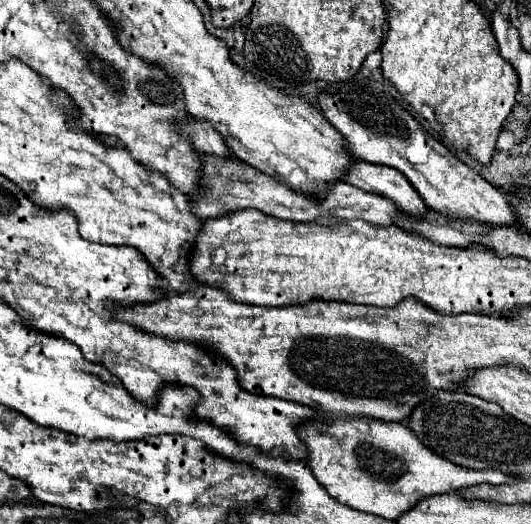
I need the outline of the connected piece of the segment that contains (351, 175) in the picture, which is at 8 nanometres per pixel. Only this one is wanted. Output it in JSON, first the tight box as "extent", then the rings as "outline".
{"extent":[343,161,429,217],"outline":[[[355,161],[351,165],[351,171],[343,177],[343,181],[381,197],[387,197],[395,203],[401,213],[425,217],[429,207],[423,199],[419,199],[419,193],[415,193],[415,187],[407,181],[407,177],[387,165],[373,165],[365,161]]]}

